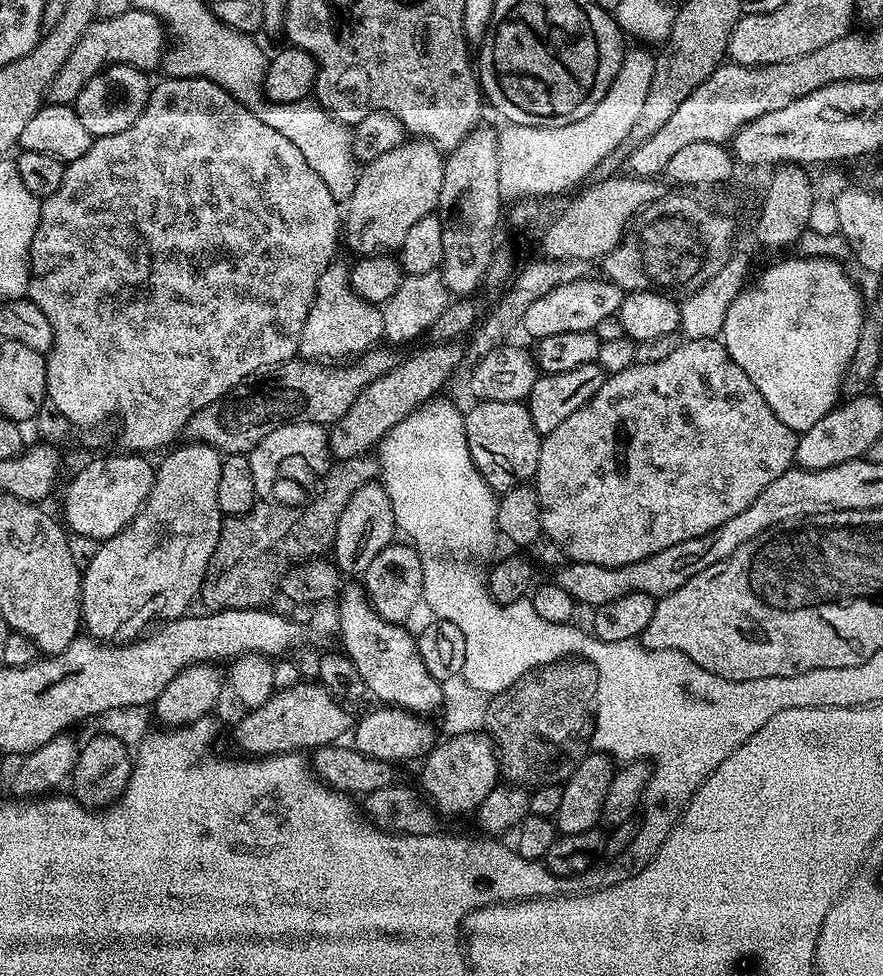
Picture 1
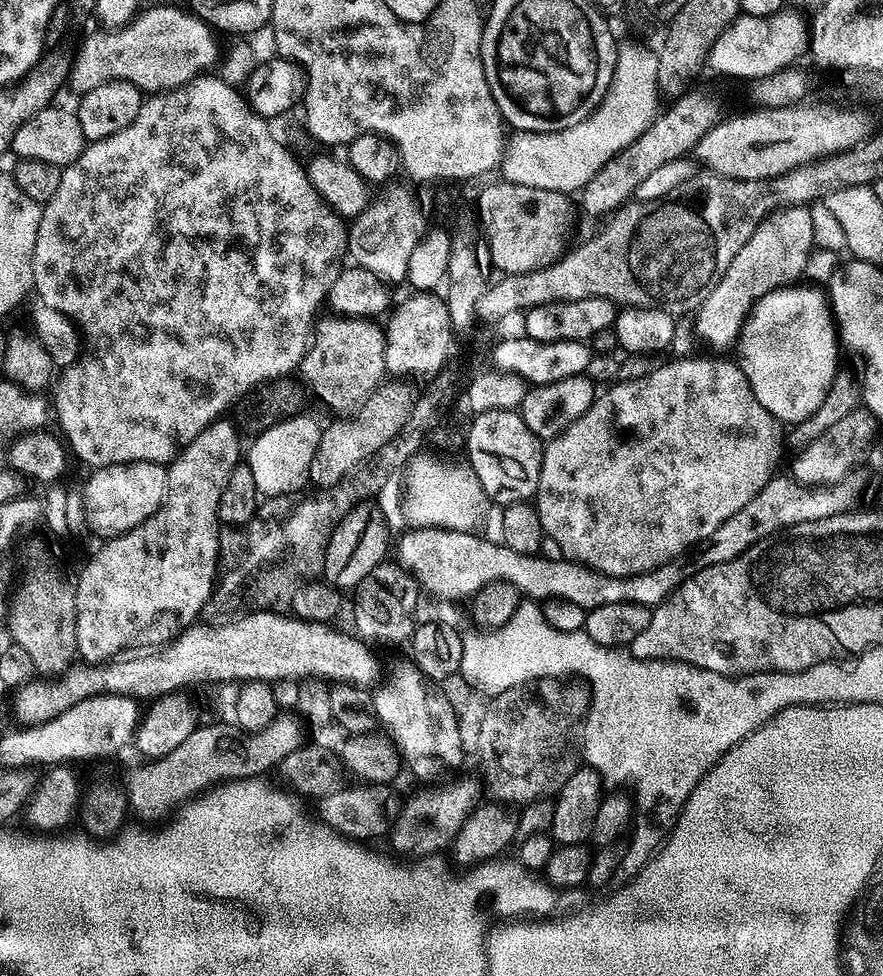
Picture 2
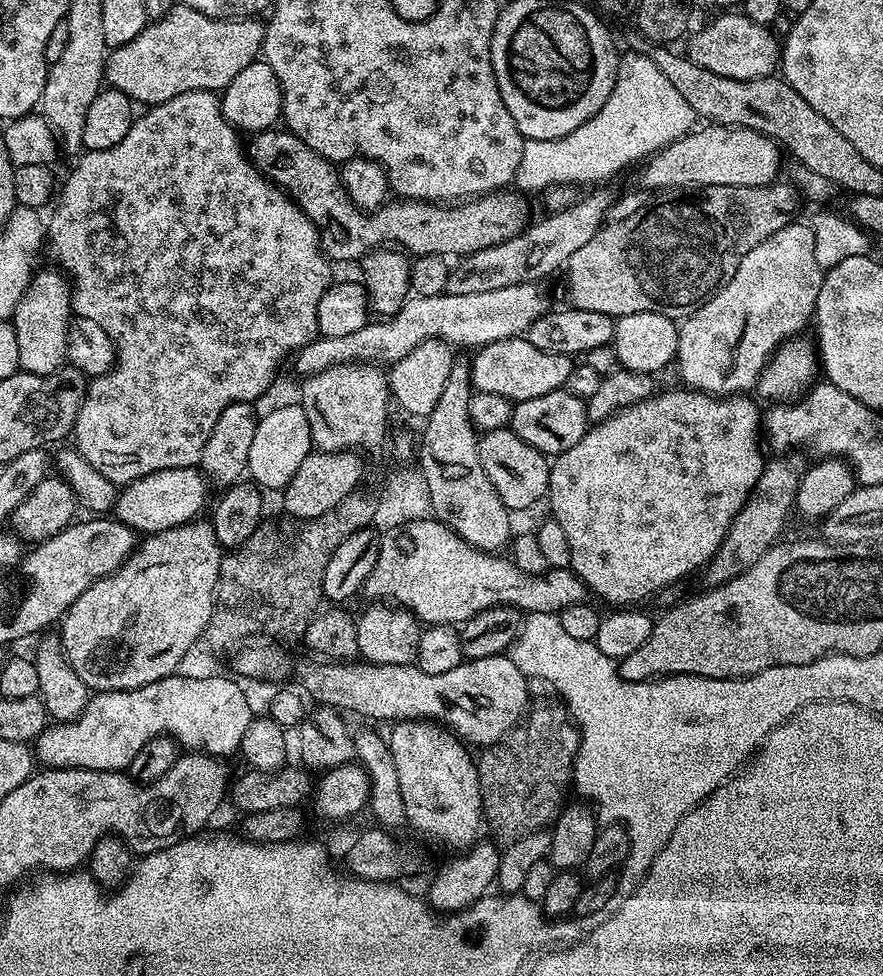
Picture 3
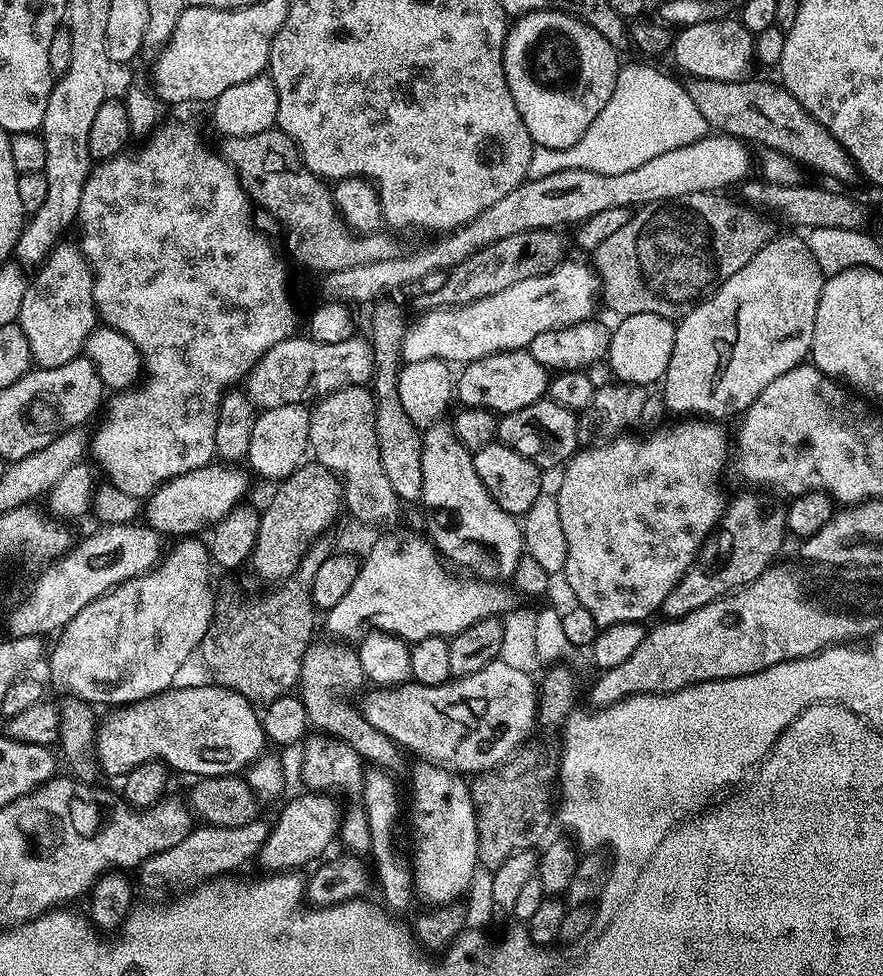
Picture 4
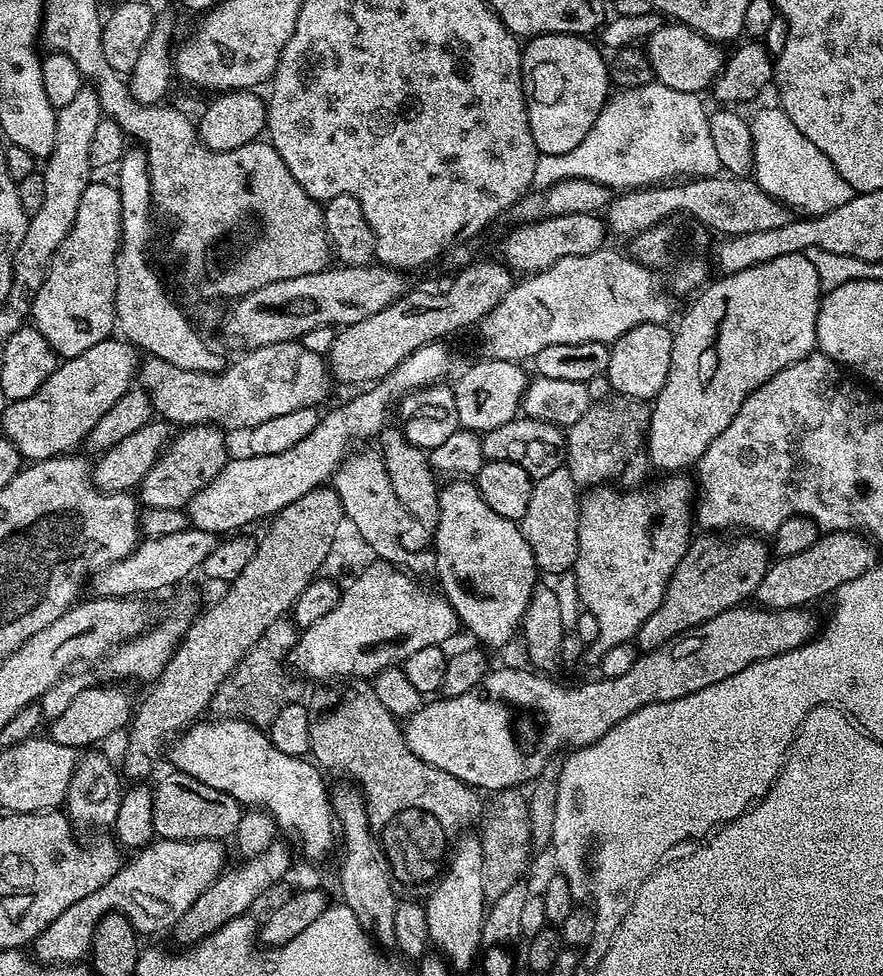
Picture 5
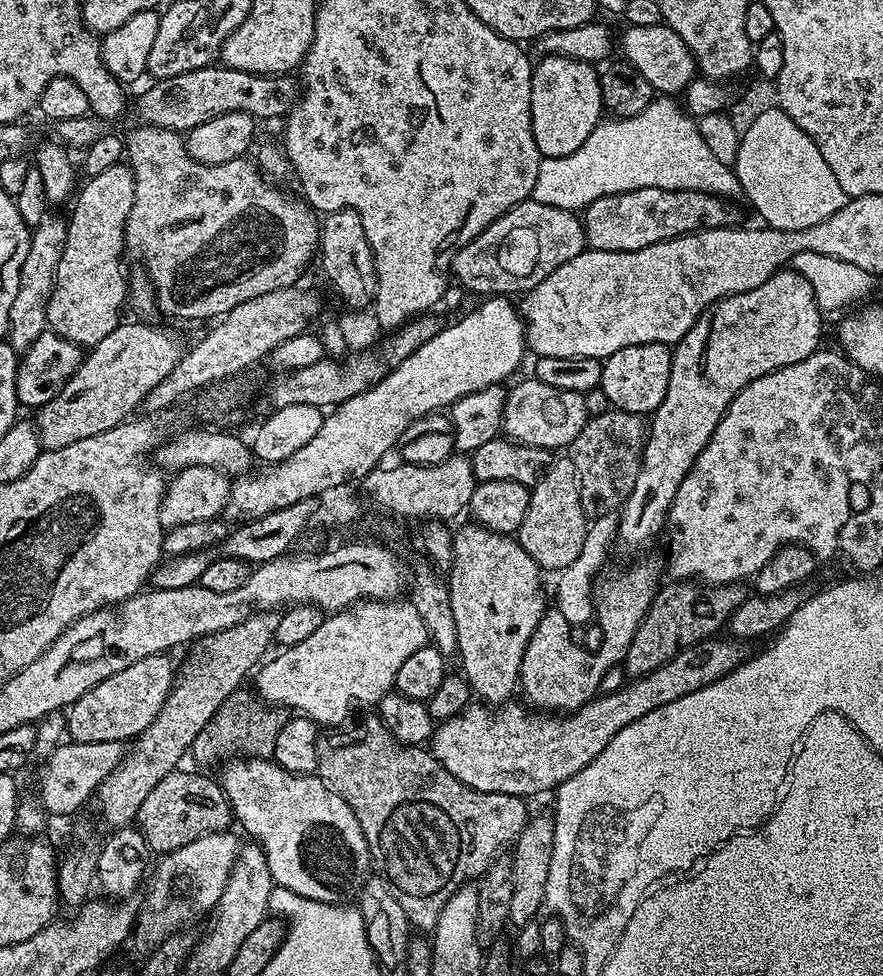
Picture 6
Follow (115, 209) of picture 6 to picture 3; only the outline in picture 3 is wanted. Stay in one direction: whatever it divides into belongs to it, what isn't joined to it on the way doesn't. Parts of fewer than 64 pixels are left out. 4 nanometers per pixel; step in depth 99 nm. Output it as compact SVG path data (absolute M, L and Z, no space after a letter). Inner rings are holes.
M63 271L40 272L26 286L10 323L18 334L20 371L49 376L65 367L68 358L68 329L74 320L70 280Z

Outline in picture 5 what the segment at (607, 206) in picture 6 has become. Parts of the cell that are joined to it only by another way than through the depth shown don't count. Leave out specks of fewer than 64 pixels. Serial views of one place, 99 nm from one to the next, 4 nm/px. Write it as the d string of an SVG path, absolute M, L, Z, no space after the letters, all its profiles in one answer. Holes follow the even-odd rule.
M721 174L688 178L683 182L669 183L667 186L623 191L615 195L608 204L606 228L611 235L613 232L616 236L631 238L650 230L656 224L663 224L673 218L684 218L680 216L689 216L692 222L713 233L721 232L719 235L724 238L758 234L758 230L774 230L778 226L786 226L786 222L794 219L789 207L782 201L768 196L755 179L739 179L733 175Z

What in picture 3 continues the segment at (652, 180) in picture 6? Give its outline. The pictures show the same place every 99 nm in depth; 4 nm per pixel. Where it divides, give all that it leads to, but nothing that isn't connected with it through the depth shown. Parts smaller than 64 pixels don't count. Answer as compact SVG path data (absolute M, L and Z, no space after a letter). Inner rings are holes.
M640 52L623 53L620 56L620 65L616 71L614 90L610 90L610 98L602 102L602 110L594 114L578 130L566 134L562 138L553 140L525 140L522 150L522 162L518 162L518 170L514 181L517 189L525 193L543 193L545 190L555 188L558 184L592 184L595 180L608 180L615 172L623 170L627 164L643 161L660 151L668 144L674 143L678 138L693 131L698 117L692 112L689 103L674 90L674 85L662 74L659 67L652 61L651 55Z

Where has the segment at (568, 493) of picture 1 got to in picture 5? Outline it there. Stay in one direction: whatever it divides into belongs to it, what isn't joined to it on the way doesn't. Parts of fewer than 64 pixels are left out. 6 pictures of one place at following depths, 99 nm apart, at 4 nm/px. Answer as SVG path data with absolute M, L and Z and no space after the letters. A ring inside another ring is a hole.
M668 474L660 478L660 481L653 488L640 488L637 492L619 492L618 489L612 487L616 486L593 486L579 497L579 516L577 518L578 552L574 575L576 577L578 594L580 595L580 607L583 611L594 614L595 620L597 620L599 625L598 638L595 638L594 642L587 645L586 648L587 659L592 659L592 662L599 661L600 656L606 654L606 650L614 650L614 646L635 641L642 622L646 622L646 618L650 618L650 614L654 614L654 610L658 610L658 606L662 602L662 594L666 594L666 586L670 582L678 562L682 562L688 545L694 539L694 531L692 532L692 524L694 528L693 477L691 480L688 474Z

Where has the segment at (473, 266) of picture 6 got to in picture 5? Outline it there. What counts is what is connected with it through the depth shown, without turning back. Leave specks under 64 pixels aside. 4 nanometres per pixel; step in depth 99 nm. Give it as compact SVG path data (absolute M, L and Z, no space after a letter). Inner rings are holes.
M587 212L586 214L562 214L551 216L545 220L535 220L533 224L523 222L515 225L513 232L504 236L500 244L499 259L507 264L516 274L531 274L552 268L554 262L571 256L585 256L605 247L606 224L599 215Z

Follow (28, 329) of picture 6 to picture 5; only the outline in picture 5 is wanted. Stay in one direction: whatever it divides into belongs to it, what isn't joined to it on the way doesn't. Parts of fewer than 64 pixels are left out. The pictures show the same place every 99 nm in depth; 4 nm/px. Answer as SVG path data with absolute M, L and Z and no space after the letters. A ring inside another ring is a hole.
M85 86L70 106L62 106L56 113L56 133L54 134L54 150L46 157L42 175L46 182L46 195L42 207L31 213L26 238L22 238L22 246L18 246L18 254L14 254L12 263L12 285L8 295L7 311L17 312L27 317L32 311L32 299L38 294L42 282L46 282L46 274L52 266L52 259L62 246L66 234L70 234L70 226L74 226L74 214L78 214L78 202L82 202L82 190L93 179L94 169L90 162L90 142L94 139L94 130L102 119L100 103L95 91Z

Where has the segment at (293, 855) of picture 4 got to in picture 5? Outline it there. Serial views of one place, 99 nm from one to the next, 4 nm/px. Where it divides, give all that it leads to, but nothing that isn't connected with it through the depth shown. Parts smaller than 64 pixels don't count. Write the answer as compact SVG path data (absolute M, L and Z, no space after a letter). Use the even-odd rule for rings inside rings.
M273 842L261 856L247 857L237 868L229 867L213 884L206 886L198 898L194 898L194 906L178 918L176 925L170 930L170 936L180 943L180 946L194 946L199 940L214 934L226 922L235 916L245 915L248 907L263 894L267 888L272 888L292 868L292 852L281 842Z

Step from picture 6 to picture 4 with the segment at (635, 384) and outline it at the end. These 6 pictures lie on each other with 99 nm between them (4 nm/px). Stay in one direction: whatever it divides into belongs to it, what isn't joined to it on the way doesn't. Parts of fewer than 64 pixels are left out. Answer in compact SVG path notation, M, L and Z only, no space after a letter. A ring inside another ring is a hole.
M630 314L619 321L617 328L611 329L612 337L608 347L607 362L612 368L612 375L622 384L643 384L652 386L652 383L663 381L664 371L670 362L670 354L674 350L676 324L669 317L658 314Z

